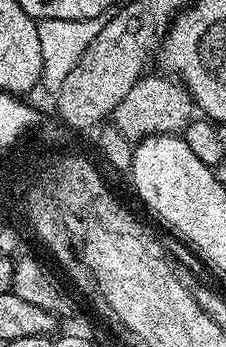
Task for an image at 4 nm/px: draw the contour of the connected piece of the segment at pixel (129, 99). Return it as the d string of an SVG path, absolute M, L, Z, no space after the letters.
M167 73L144 74L142 79L125 93L117 109L109 117L110 122L132 141L148 139L151 135L179 135L191 124L197 108L195 100L187 92L187 86Z

